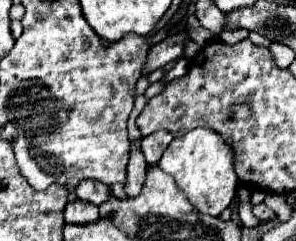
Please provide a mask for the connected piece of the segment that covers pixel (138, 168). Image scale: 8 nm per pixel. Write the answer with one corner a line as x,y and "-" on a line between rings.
135,146
131,148
131,158
129,158
129,166
127,166
127,184
125,184
125,192
127,196
139,196
139,190
143,188
143,178
147,172
147,162
141,154
141,150
137,150

